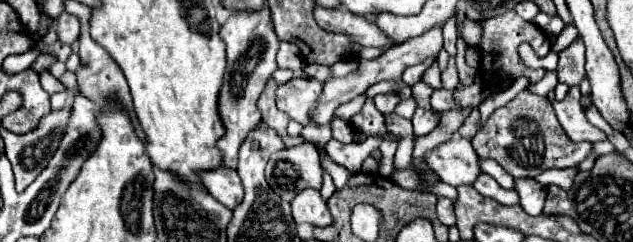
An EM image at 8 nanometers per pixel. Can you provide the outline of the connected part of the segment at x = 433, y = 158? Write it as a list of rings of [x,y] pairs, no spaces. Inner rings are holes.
[[[468,139],[458,141],[446,141],[432,149],[432,153],[426,157],[428,167],[444,181],[454,187],[460,185],[472,185],[476,177],[482,173],[480,169],[480,157],[476,157],[476,151],[472,149]]]

